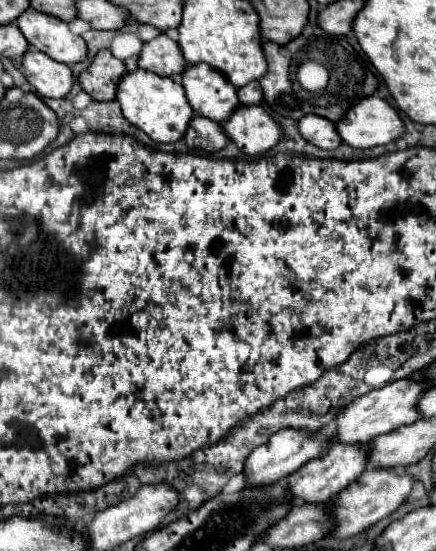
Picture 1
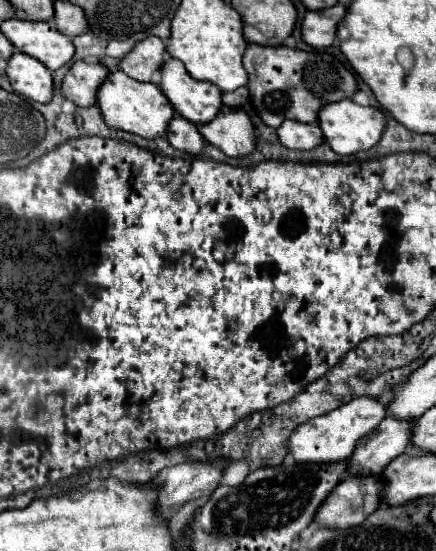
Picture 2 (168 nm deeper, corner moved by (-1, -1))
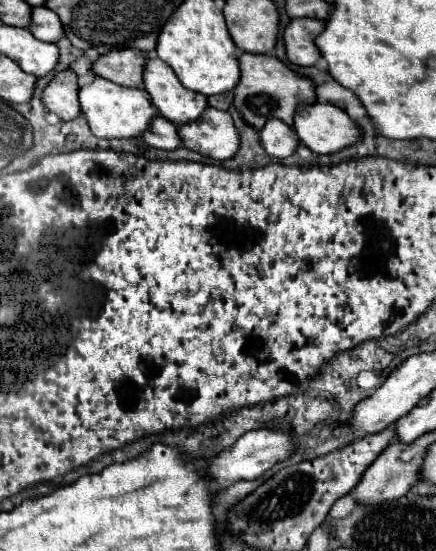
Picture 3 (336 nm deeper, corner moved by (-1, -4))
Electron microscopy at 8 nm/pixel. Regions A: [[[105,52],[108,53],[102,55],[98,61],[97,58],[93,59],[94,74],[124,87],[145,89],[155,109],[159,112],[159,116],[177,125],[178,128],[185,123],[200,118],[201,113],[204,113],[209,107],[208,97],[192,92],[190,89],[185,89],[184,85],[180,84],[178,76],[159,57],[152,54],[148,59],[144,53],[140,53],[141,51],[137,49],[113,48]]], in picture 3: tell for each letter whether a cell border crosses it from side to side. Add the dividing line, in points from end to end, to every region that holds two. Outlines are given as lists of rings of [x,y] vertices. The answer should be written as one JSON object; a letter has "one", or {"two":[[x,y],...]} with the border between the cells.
{"A":{"two":[[148,59],[143,69],[143,87]]}}

